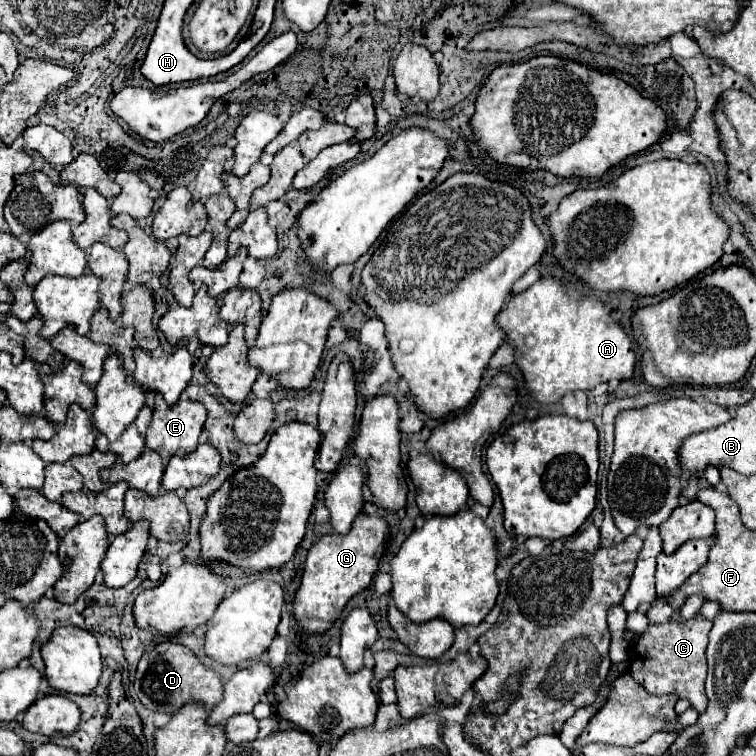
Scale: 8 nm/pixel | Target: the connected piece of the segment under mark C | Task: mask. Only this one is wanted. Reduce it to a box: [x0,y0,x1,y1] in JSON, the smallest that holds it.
[629,615,711,713]

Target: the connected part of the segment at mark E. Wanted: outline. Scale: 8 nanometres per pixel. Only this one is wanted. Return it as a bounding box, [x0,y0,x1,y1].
[145,395,207,459]

